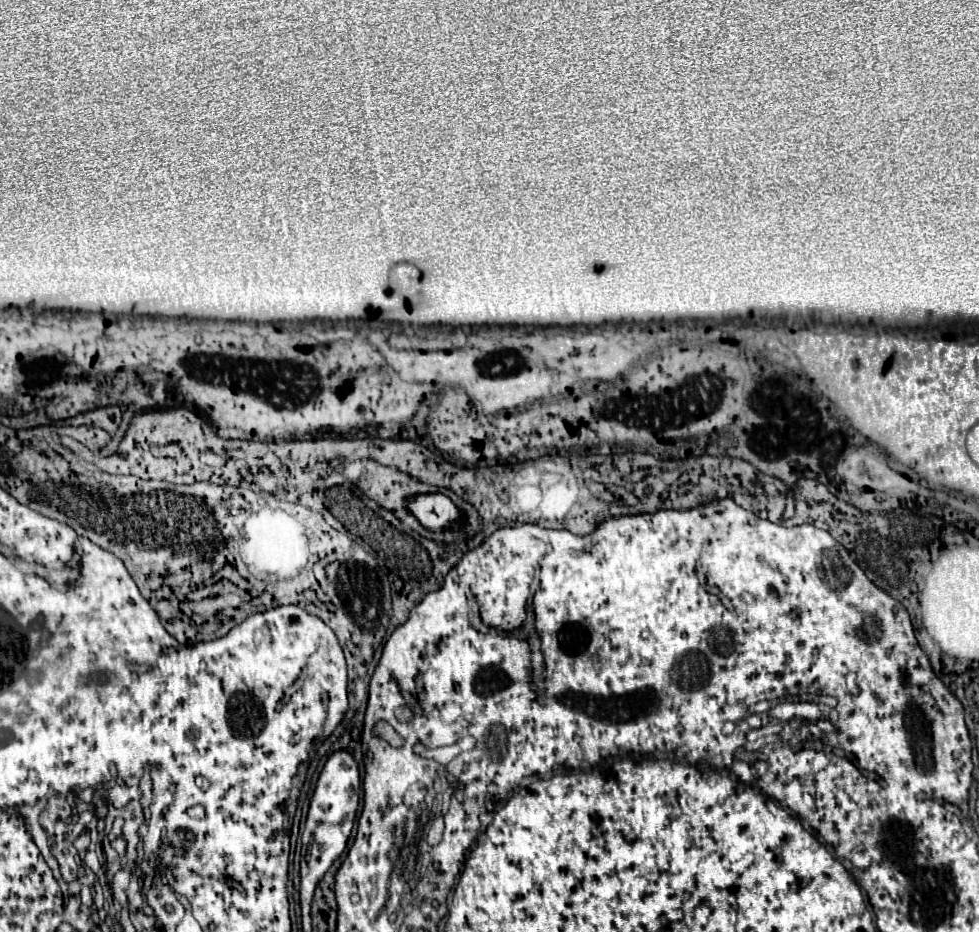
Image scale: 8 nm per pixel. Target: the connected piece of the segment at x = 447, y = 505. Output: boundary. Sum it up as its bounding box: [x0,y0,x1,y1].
[409,495,459,529]

